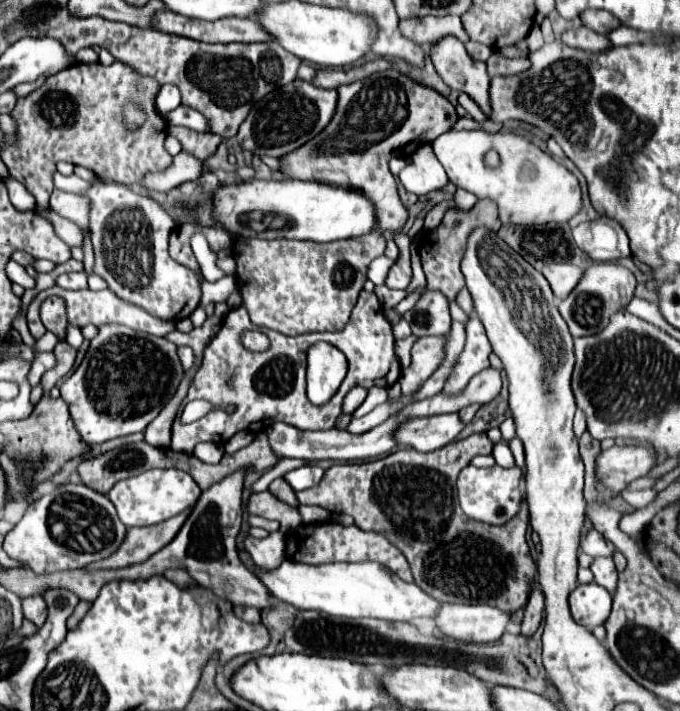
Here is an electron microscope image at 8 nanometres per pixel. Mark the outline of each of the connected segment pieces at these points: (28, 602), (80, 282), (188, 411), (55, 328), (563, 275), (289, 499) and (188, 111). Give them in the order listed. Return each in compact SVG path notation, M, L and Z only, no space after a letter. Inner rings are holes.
M40 595L24 599L24 615L30 619L36 627L42 627L46 621L46 603Z
M64 273L56 279L56 285L62 289L72 289L72 291L80 291L80 289L88 289L86 283L86 273Z
M202 400L191 401L183 409L181 415L181 422L186 424L186 423L190 423L190 420L200 419L213 408L214 405L212 405L207 401L202 401ZM200 402L204 402L205 405L200 405L199 404Z
M56 296L47 298L40 307L40 319L48 331L52 331L60 341L66 337L66 313L64 313L64 301Z
M552 263L552 265L546 265L542 273L548 279L556 299L566 299L572 293L572 289L580 283L584 269L572 263Z
M278 477L278 479L274 479L274 481L270 483L270 493L272 493L274 497L278 497L280 501L292 505L292 507L298 507L298 501L296 501L296 495L294 495L292 487L290 487L282 477Z
M180 105L172 113L168 113L166 117L168 117L168 125L172 125L172 127L182 125L182 127L188 127L188 129L198 131L198 133L208 133L208 119L192 107Z

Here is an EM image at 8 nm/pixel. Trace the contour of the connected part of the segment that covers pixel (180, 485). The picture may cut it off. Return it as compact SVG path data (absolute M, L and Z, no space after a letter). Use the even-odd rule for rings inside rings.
M150 469L132 479L118 481L108 493L108 499L114 503L118 517L126 527L148 527L168 521L190 509L196 503L196 497L200 497L198 483L180 469Z

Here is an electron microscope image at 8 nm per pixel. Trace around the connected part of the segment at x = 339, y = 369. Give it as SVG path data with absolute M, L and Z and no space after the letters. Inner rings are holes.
M316 343L308 349L308 399L317 406L327 403L346 377L346 357L328 343Z

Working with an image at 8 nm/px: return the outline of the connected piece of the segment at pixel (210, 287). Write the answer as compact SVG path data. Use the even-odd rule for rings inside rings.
M224 277L216 283L202 283L202 307L208 303L220 303L226 301L228 295L236 289L234 277Z

